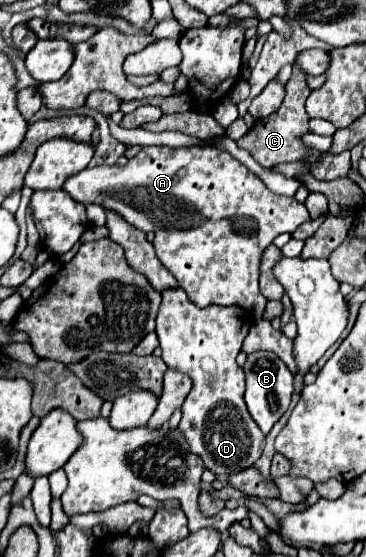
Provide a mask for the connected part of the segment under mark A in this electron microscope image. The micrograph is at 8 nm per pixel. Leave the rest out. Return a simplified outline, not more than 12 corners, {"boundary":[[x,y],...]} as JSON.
{"boundary":[[214,146],[84,168],[196,306],[262,318],[262,252],[310,216]]}

